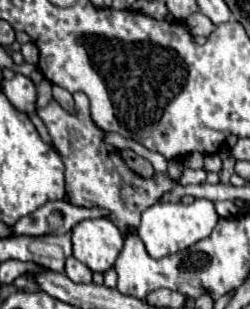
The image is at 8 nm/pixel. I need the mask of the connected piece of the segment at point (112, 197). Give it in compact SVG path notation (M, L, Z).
M74 93L76 101L76 115L66 113L56 101L50 101L46 107L36 109L36 115L46 125L64 165L66 165L66 185L70 191L70 203L82 207L104 207L110 209L112 221L118 225L122 233L126 227L138 227L140 213L154 205L162 193L170 191L174 183L162 175L154 175L152 179L142 179L118 155L118 149L104 143L104 133L98 129L88 113L88 97L84 93Z

